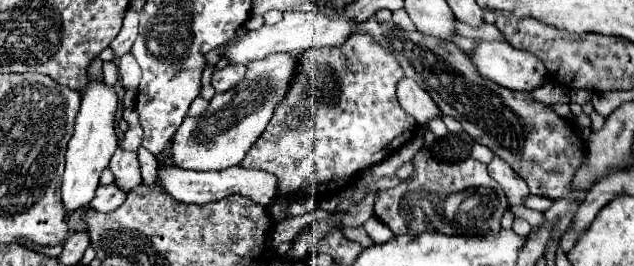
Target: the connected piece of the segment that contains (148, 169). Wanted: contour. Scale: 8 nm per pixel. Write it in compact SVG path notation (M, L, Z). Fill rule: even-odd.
M143 146L139 148L137 156L139 156L139 162L141 162L143 184L151 186L151 184L153 184L153 176L155 176L155 170L157 170L157 160L155 160L155 156L153 156L149 150L145 150Z

